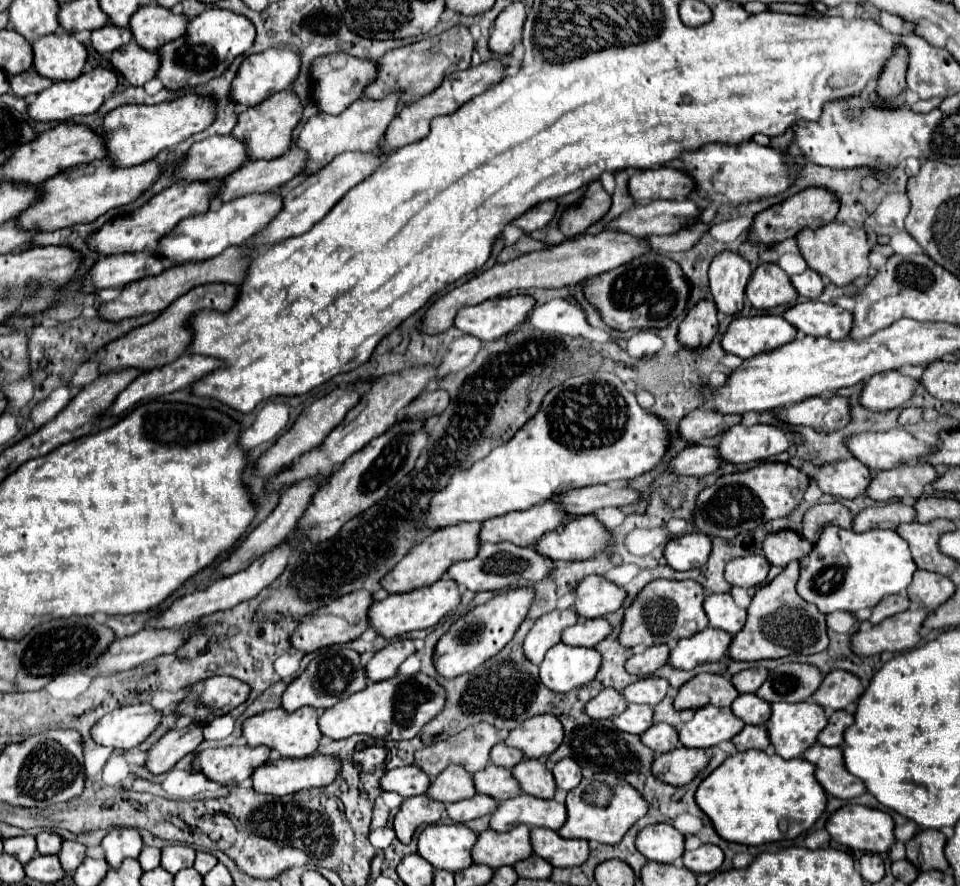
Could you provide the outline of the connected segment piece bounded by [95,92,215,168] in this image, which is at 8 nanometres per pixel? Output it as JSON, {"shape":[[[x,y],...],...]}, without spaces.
{"shape":[[[193,92],[157,106],[119,106],[105,114],[103,124],[95,132],[103,138],[107,158],[113,166],[137,166],[149,162],[159,152],[173,148],[175,144],[187,140],[189,136],[203,132],[215,118],[215,102],[211,98],[201,98]]]}

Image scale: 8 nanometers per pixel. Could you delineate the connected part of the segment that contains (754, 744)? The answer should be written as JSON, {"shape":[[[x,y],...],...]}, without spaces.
{"shape":[[[745,726],[731,742],[735,744],[735,748],[739,752],[745,752],[751,748],[765,750],[769,746],[769,738],[765,734],[765,728],[761,728],[761,726]]]}

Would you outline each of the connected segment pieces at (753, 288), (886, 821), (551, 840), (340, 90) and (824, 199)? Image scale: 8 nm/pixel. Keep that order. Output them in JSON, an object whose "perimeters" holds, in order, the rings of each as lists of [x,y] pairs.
{"perimeters":[[[[759,264],[749,278],[745,294],[757,310],[791,304],[797,298],[789,276],[777,264]]],[[[847,804],[825,822],[825,830],[835,842],[871,854],[881,854],[891,848],[895,842],[893,828],[893,818],[887,812],[861,804]]],[[[531,828],[529,838],[531,838],[533,854],[557,868],[581,866],[589,856],[587,842],[559,838],[557,832],[549,828]]],[[[327,54],[327,56],[319,56],[311,64],[311,70],[309,70],[309,76],[313,80],[313,102],[317,104],[317,108],[321,112],[337,116],[349,104],[353,104],[357,98],[361,98],[361,90],[369,82],[373,82],[373,74],[377,74],[375,62],[353,58],[349,54]]],[[[805,188],[797,194],[793,194],[791,198],[783,200],[781,204],[775,204],[775,206],[767,208],[765,212],[757,214],[755,224],[753,224],[749,234],[753,234],[753,242],[773,244],[773,242],[781,242],[785,238],[795,238],[795,234],[803,228],[819,228],[819,226],[835,220],[837,212],[839,212],[839,200],[831,190],[827,190],[827,188]]]]}

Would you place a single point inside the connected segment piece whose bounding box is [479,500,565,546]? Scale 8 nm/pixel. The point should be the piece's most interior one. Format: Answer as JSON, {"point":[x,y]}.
{"point":[523,528]}

